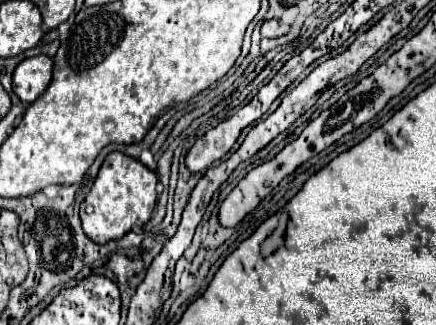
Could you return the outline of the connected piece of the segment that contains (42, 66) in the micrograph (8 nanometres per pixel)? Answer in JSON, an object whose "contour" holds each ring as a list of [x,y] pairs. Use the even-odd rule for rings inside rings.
{"contour":[[[37,55],[21,61],[13,73],[13,91],[23,105],[33,103],[51,81],[53,61],[47,55]]]}

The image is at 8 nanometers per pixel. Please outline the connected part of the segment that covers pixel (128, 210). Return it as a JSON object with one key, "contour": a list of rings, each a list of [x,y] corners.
{"contour":[[[113,151],[105,157],[99,175],[89,191],[85,205],[93,207],[93,213],[87,215],[85,209],[81,211],[83,231],[95,243],[107,243],[111,239],[123,237],[133,225],[145,225],[151,217],[151,211],[157,201],[157,173],[145,167],[139,159],[133,159],[121,151]]]}

